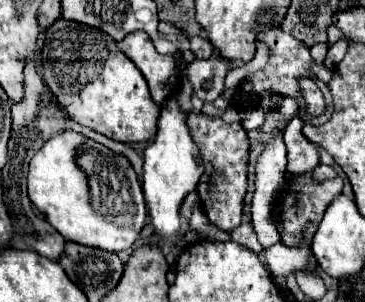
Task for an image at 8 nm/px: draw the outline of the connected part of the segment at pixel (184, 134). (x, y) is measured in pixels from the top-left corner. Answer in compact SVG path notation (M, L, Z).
M168 100L162 106L156 140L144 152L144 184L142 184L144 198L150 208L152 226L162 238L168 238L168 240L178 238L178 230L180 230L178 204L184 202L186 194L196 190L202 172L204 172L202 156L190 136L190 130L186 124L186 112L182 112L176 100Z

